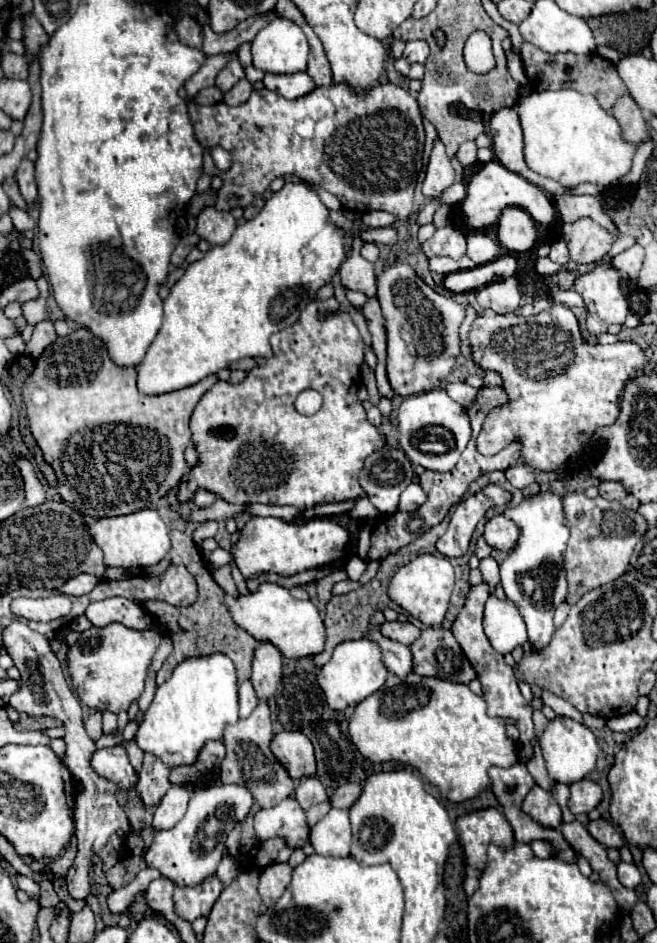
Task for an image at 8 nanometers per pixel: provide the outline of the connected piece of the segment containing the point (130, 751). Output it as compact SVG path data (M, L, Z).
M131 743L131 745L127 747L127 755L129 755L129 761L131 765L133 765L135 773L138 773L139 769L141 769L141 761L143 761L143 751L141 751L135 743Z

